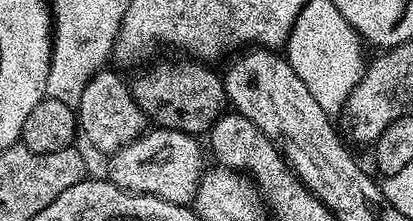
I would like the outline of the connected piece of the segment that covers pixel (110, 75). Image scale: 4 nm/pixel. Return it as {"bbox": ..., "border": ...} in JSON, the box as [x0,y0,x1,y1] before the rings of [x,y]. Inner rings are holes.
{"bbox":[76,71,146,154],"border":[[[108,71],[96,72],[94,78],[86,82],[86,90],[82,90],[82,98],[76,108],[79,135],[85,136],[89,146],[97,148],[103,154],[118,151],[146,131],[146,117],[132,97],[129,81],[123,80],[116,72]]]}

